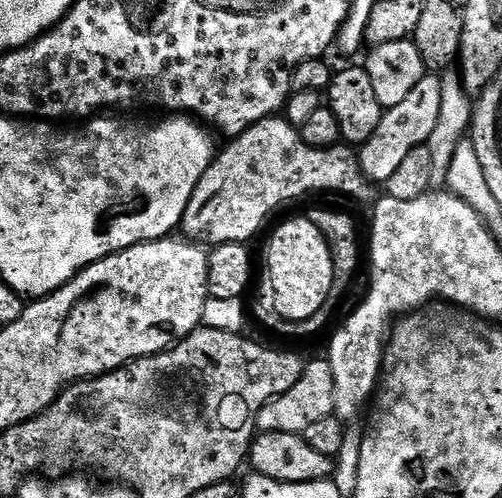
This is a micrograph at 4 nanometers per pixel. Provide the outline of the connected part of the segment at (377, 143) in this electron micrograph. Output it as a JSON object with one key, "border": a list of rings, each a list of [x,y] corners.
{"border":[[[427,72],[424,73],[423,79],[413,87],[413,92],[409,92],[409,96],[401,100],[401,104],[390,107],[384,113],[381,124],[377,126],[377,132],[373,132],[368,142],[362,143],[357,154],[364,175],[372,183],[387,181],[390,183],[397,170],[402,168],[406,154],[413,152],[413,148],[429,142],[441,113],[441,98],[442,77]]]}

